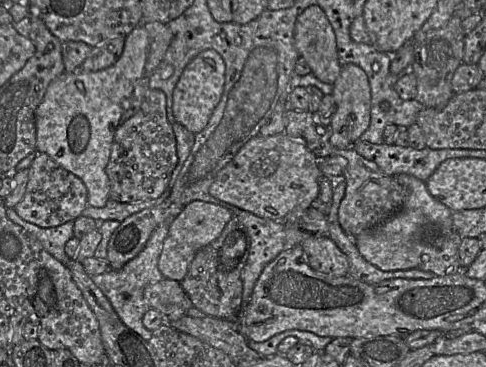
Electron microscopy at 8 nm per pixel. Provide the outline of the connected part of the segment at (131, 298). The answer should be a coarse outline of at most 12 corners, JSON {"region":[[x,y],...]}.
{"region":[[171,222],[120,270],[91,276],[124,325],[149,342],[144,290],[158,260]]}

